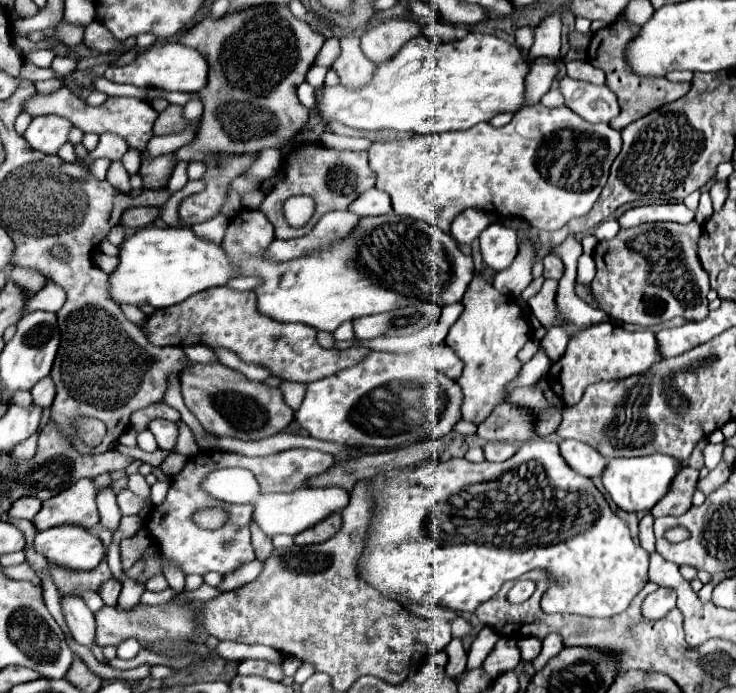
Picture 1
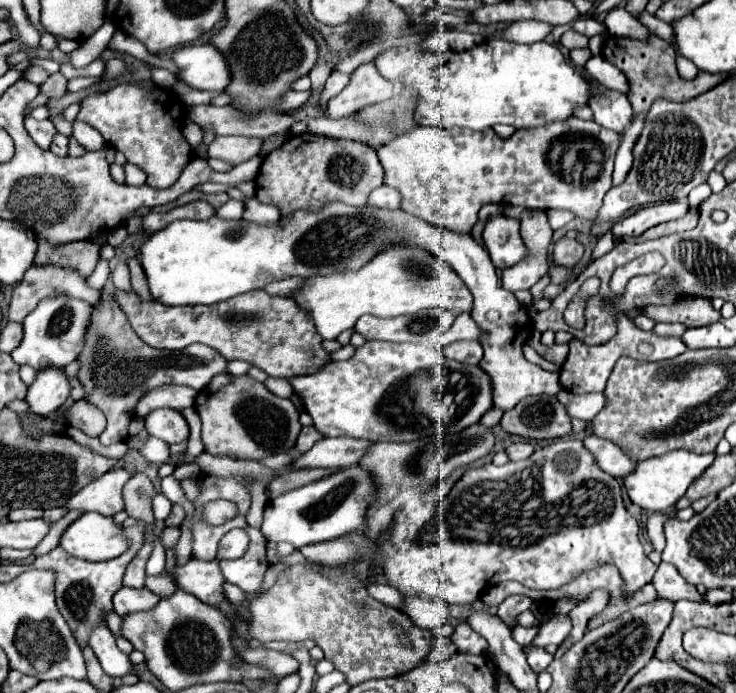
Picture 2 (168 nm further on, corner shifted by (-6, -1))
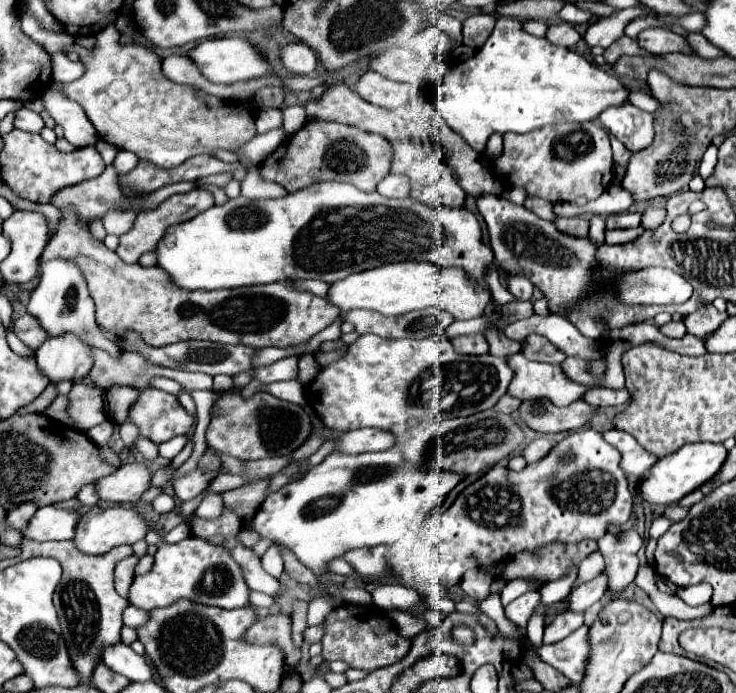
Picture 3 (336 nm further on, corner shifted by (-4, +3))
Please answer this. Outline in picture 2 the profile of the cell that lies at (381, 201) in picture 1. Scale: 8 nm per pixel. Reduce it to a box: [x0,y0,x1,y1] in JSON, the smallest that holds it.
[368,184,400,210]

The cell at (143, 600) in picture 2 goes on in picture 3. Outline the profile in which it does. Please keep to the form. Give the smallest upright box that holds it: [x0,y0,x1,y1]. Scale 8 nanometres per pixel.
[130,536,250,610]

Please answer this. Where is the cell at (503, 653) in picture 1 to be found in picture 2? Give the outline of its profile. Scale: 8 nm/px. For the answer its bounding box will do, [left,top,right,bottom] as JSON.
[532,616,572,648]

